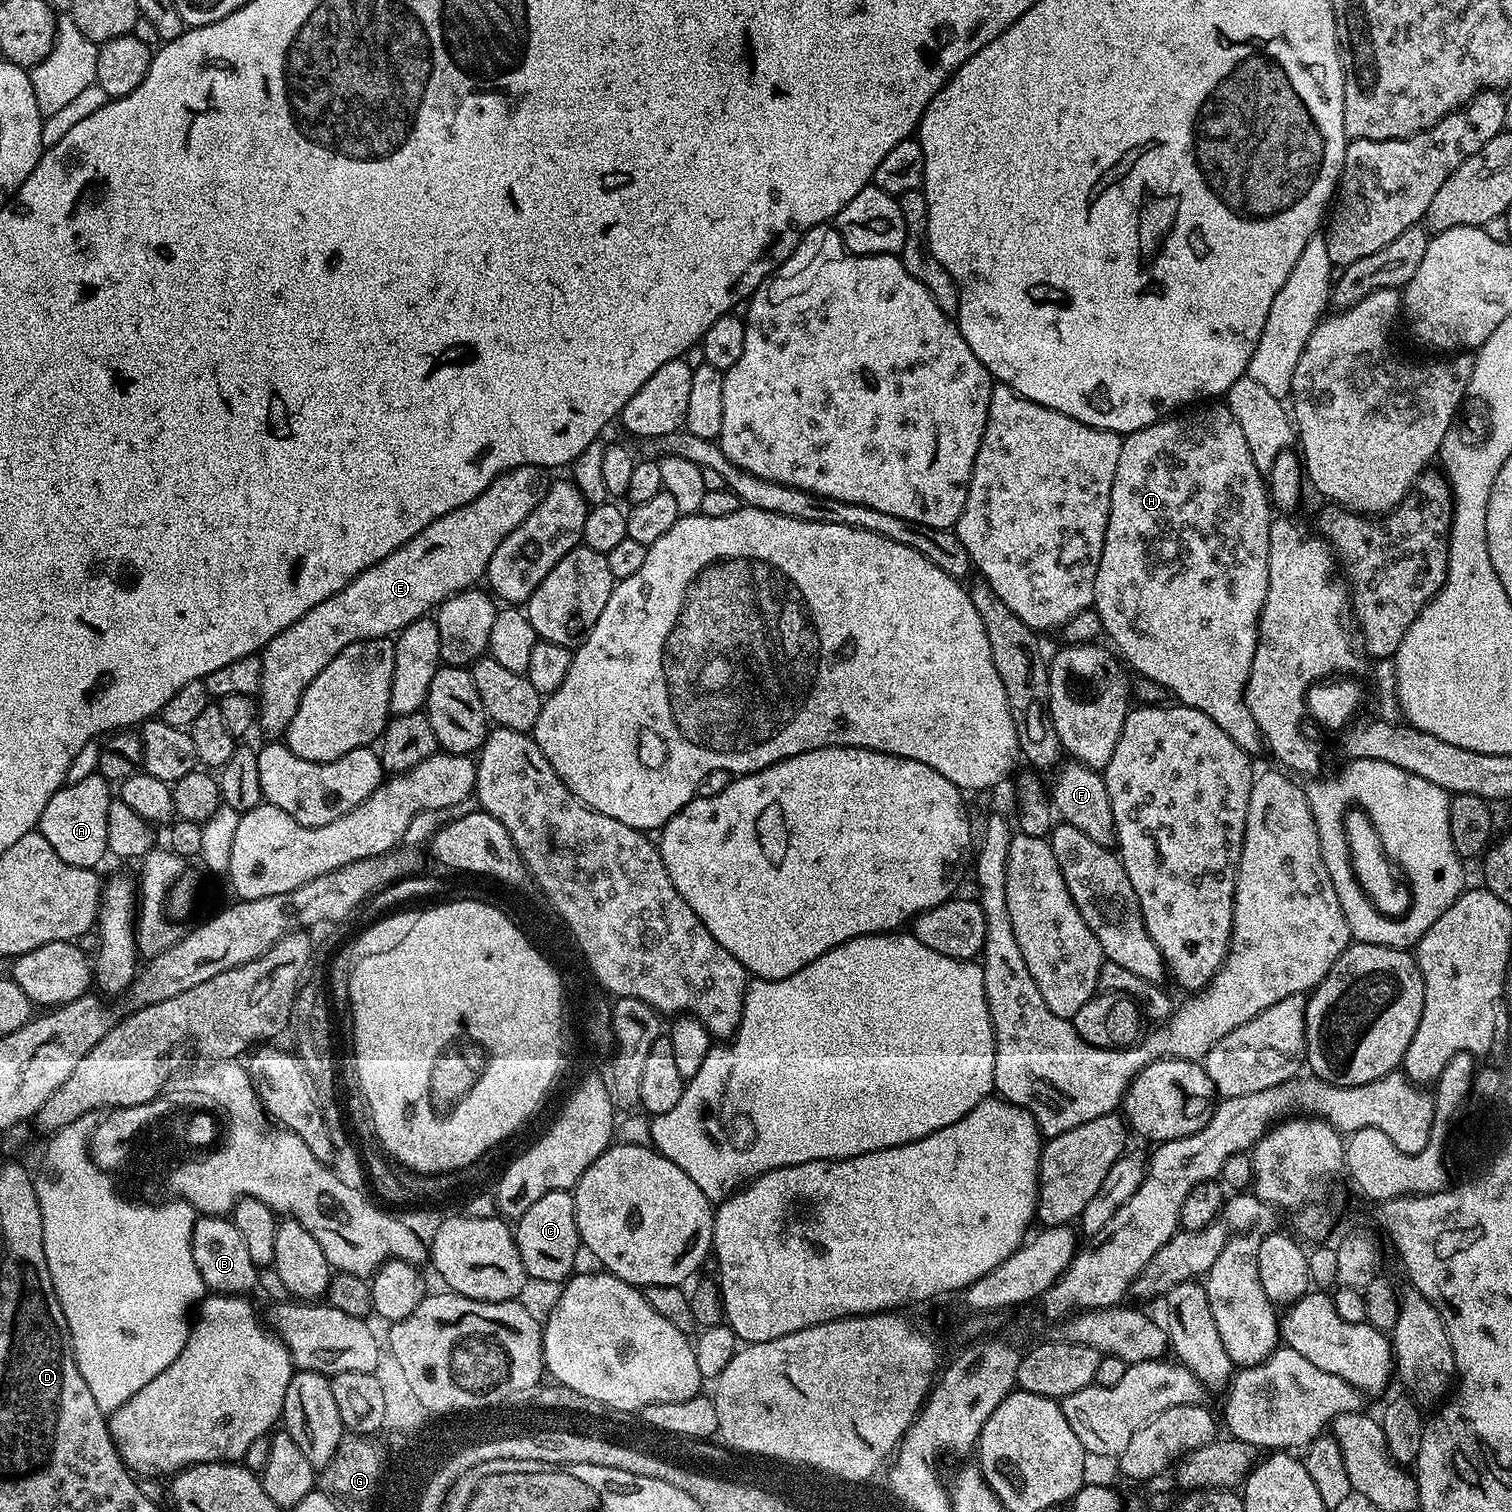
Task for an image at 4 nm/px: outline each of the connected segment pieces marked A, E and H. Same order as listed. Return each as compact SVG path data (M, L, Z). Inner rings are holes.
M99 774L74 780L65 783L64 787L54 794L54 798L46 802L46 810L42 810L40 815L38 831L50 846L54 846L54 854L58 854L62 862L70 866L96 870L103 862L104 856L109 855L106 842L106 814L110 814L114 788Z
M533 464L503 472L497 480L490 482L490 486L486 486L486 490L482 490L482 494L478 494L478 498L466 502L466 506L458 506L458 510L450 510L450 514L442 514L442 518L432 520L430 526L414 534L410 542L401 544L398 550L355 576L346 587L326 598L326 602L318 602L314 610L306 610L306 614L302 614L302 618L298 618L294 626L286 626L286 630L282 630L282 634L275 636L259 653L262 682L258 693L258 728L268 738L283 737L290 722L294 722L294 714L298 714L298 702L302 702L302 694L308 689L310 682L314 682L314 678L318 678L318 674L322 674L322 670L326 670L326 666L330 666L330 662L334 662L334 658L338 658L338 654L342 654L346 646L399 634L407 624L429 615L451 596L477 587L485 579L487 564L493 557L494 550L498 549L498 544L542 502L550 485L548 476L545 469Z
M1212 402L1200 407L1183 414L1173 414L1157 424L1151 424L1137 432L1129 432L1123 437L1122 454L1118 454L1118 470L1114 470L1114 486L1110 490L1110 518L1106 526L1102 558L1098 562L1098 574L1094 578L1094 612L1098 617L1099 627L1104 627L1105 634L1112 639L1111 647L1127 667L1129 664L1146 679L1173 692L1183 707L1202 710L1202 714L1218 722L1218 726L1222 726L1222 730L1226 730L1226 734L1234 738L1243 752L1255 754L1262 748L1262 737L1258 724L1254 722L1254 716L1250 714L1244 701L1244 687L1250 678L1256 636L1260 632L1260 611L1264 609L1268 593L1270 526L1274 519L1274 505L1268 495L1265 477L1258 470L1256 457L1246 442L1246 434L1242 434L1242 426L1238 426L1238 418L1230 414L1227 403Z

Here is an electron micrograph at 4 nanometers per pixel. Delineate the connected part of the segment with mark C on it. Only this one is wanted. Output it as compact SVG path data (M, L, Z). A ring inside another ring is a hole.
M551 1192L546 1194L546 1198L538 1198L538 1202L534 1202L534 1206L530 1206L530 1210L515 1221L514 1235L522 1266L531 1279L533 1276L536 1280L556 1285L567 1281L577 1267L576 1255L582 1252L573 1193Z

